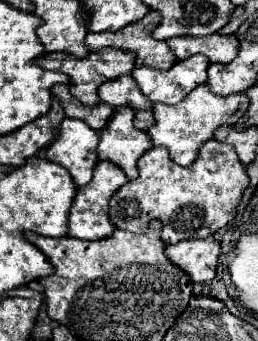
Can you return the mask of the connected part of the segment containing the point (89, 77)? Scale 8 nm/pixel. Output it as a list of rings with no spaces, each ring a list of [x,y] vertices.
[[[102,49],[102,51],[94,51],[90,53],[88,57],[84,59],[76,59],[74,55],[60,55],[60,53],[48,53],[46,57],[40,57],[38,59],[38,65],[42,69],[52,69],[52,71],[64,71],[66,75],[70,75],[72,79],[72,91],[74,91],[74,97],[78,97],[84,105],[88,107],[94,107],[100,103],[100,97],[98,97],[98,87],[106,81],[112,81],[112,79],[118,79],[120,75],[130,75],[132,69],[134,69],[134,61],[136,61],[136,55],[132,51],[118,51],[118,49]]]

